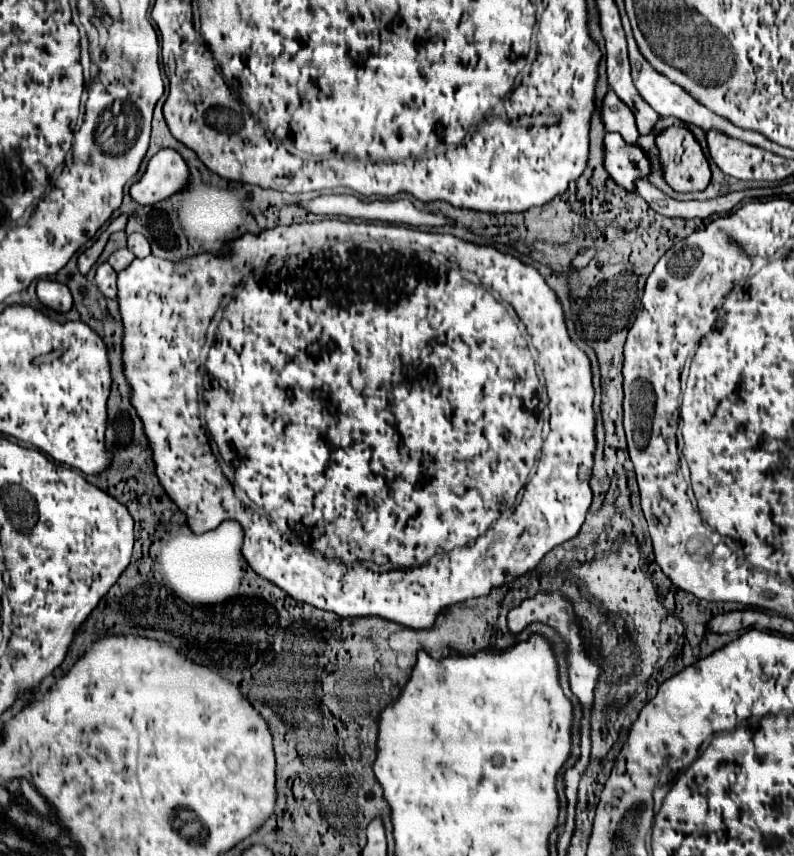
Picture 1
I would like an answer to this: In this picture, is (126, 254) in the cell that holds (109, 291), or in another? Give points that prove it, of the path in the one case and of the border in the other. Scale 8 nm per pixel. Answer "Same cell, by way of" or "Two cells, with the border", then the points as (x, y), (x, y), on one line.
Two cells, with the border (107, 262), (112, 266), (112, 269), (114, 269), (114, 271), (117, 272)

